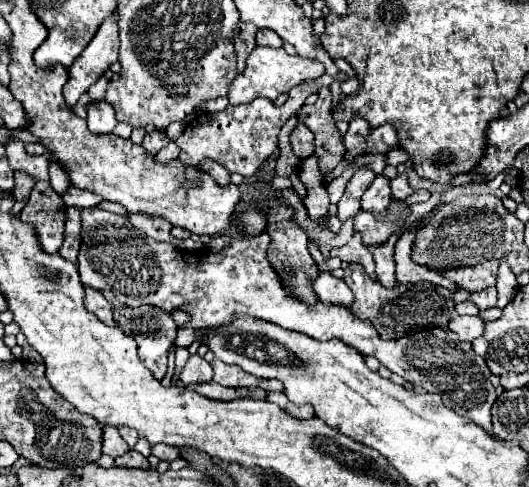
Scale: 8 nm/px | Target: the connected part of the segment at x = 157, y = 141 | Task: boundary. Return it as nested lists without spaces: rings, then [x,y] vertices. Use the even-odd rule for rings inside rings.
[[[154,130],[154,132],[148,132],[148,134],[144,136],[142,146],[146,148],[146,152],[148,152],[148,154],[158,154],[158,150],[160,150],[160,148],[164,148],[168,142],[170,142],[170,138],[168,138],[164,132]]]

